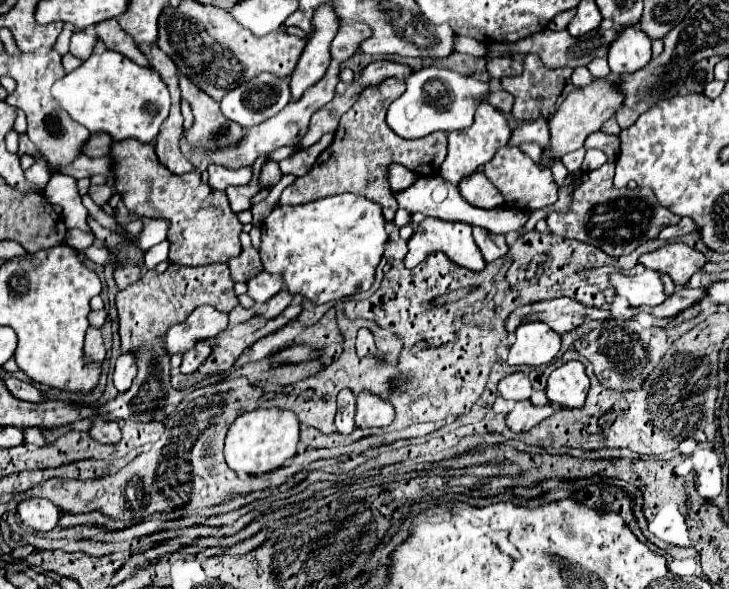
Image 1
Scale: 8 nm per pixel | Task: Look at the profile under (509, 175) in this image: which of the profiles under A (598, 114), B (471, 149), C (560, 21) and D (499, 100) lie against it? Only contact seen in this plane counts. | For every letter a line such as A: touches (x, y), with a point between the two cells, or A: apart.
A: touches (543, 167)
B: touches (495, 153)
C: apart
D: apart

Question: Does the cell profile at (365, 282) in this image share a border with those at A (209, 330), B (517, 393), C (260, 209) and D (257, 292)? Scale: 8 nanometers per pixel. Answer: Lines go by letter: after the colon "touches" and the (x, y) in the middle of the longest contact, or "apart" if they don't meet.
A: apart
B: apart
C: touches (269, 214)
D: touches (277, 273)

